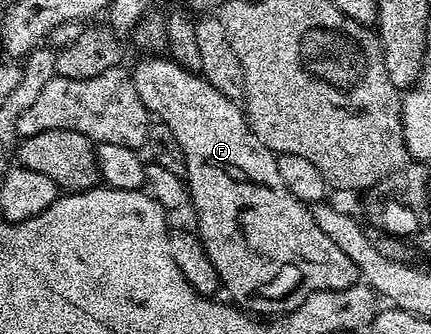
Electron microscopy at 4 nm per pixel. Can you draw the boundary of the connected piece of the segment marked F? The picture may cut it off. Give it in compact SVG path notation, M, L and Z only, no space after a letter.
M144 56L139 60L141 62L137 64L136 71L131 71L130 74L132 83L145 108L155 115L159 121L166 123L174 136L174 140L180 145L180 151L186 160L186 183L190 195L190 206L196 209L197 227L195 226L195 229L200 235L200 242L206 248L206 256L210 256L210 264L214 264L214 268L218 272L223 293L228 293L229 296L227 295L227 297L235 305L251 312L253 315L283 316L290 313L294 308L298 308L298 304L302 304L302 300L306 300L306 296L310 296L314 292L341 290L357 285L358 273L354 262L338 248L337 244L334 244L333 240L326 236L326 233L322 232L322 229L318 228L318 224L312 221L311 209L305 203L299 202L288 191L286 184L282 184L282 176L278 172L278 164L276 163L277 155L273 154L270 148L266 148L266 144L262 144L262 140L258 140L258 136L254 136L243 109L233 99L222 96L222 92L218 92L218 88L211 86L200 74L182 68L172 61L171 57Z

